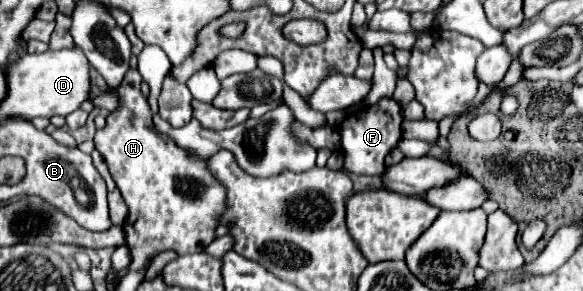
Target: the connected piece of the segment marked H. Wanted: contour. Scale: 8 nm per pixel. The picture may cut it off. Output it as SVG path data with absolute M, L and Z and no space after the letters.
M131 68L117 90L121 96L121 106L107 116L103 130L95 134L95 148L105 158L109 172L129 206L129 216L125 220L125 238L131 250L129 270L143 270L157 254L165 250L175 250L179 256L203 252L215 240L215 228L225 212L225 192L227 188L209 172L207 158L197 158L189 150L181 148L173 138L155 130L151 120L151 108L147 98L141 94L141 76L137 68Z

